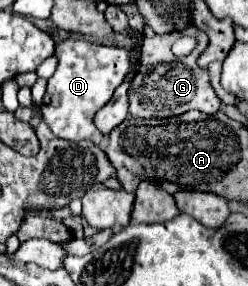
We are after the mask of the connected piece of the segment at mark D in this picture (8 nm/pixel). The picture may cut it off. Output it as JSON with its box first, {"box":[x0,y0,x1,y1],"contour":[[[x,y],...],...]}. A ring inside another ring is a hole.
{"box":[41,38,137,144],"contour":[[[73,38],[61,40],[55,46],[59,64],[55,74],[49,78],[41,104],[43,118],[55,136],[65,140],[91,140],[95,144],[101,144],[103,134],[95,128],[93,114],[111,100],[115,88],[123,84],[127,74],[137,70],[137,64],[131,62],[133,52],[137,52],[137,48],[89,44],[85,40]]]}

